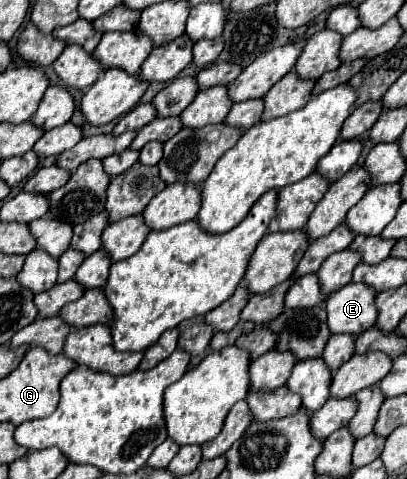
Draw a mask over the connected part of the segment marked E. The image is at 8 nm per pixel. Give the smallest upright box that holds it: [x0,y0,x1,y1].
[328,283,378,335]

